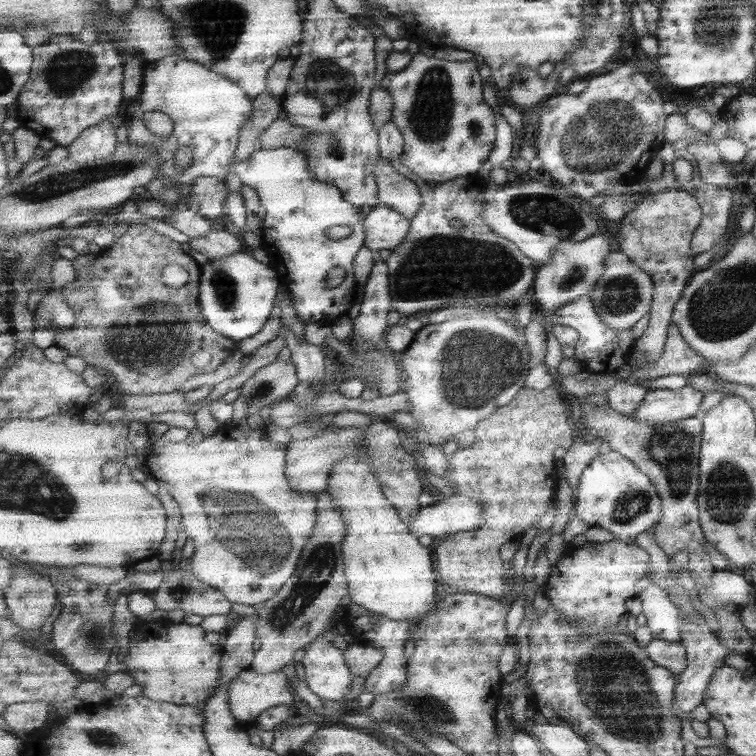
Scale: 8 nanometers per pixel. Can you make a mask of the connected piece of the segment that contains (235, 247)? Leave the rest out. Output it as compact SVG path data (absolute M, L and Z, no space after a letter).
M213 230L213 234L209 234L205 238L193 238L189 244L193 250L205 254L207 260L221 260L221 258L229 258L237 252L247 250L241 236L229 234L223 230Z

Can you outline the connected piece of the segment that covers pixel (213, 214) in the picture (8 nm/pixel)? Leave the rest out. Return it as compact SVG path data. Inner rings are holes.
M201 178L197 184L191 184L193 194L189 198L191 210L205 216L209 222L225 214L227 194L231 192L225 180L219 178Z

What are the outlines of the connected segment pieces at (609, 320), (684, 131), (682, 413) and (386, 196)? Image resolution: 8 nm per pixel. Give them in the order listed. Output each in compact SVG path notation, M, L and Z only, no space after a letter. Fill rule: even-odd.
M611 252L605 260L605 270L603 270L601 278L597 280L591 296L593 296L593 302L595 302L603 322L609 328L621 332L621 330L633 328L635 322L639 318L643 318L643 314L649 312L651 298L653 298L653 282L651 282L651 276L647 272L639 270L627 254Z
M669 114L665 118L665 130L663 130L663 142L669 146L677 140L685 140L687 144L705 144L715 146L719 158L727 164L739 164L743 156L747 154L745 146L735 138L721 138L721 140L709 140L705 134L693 130L687 126L687 120L683 114Z
M683 386L681 390L649 390L633 412L633 420L647 424L669 424L695 418L703 392Z
M377 160L375 180L379 184L379 200L383 206L395 208L409 220L419 214L423 206L423 194L415 180L401 174L391 162L385 160Z

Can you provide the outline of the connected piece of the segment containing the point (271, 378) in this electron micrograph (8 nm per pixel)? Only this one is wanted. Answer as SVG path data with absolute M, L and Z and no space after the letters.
M273 362L261 370L255 372L243 386L239 396L247 396L247 404L251 408L265 408L275 406L279 402L285 402L287 396L295 392L295 388L301 384L297 368L291 362Z

